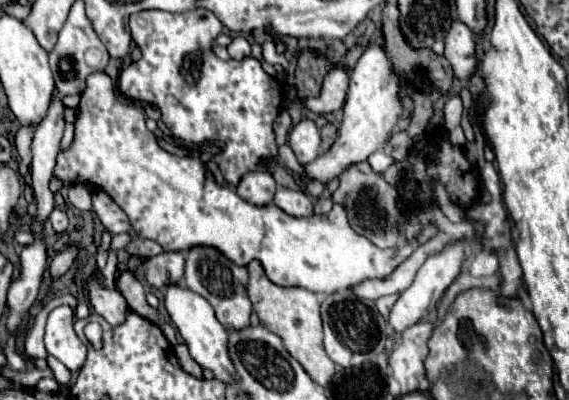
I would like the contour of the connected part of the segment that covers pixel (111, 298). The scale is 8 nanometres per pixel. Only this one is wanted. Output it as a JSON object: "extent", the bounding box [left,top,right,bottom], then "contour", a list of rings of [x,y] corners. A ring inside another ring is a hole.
{"extent":[88,232,128,326],"contour":[[[106,232],[106,234],[102,234],[102,244],[98,248],[96,272],[88,278],[88,300],[90,300],[92,308],[96,310],[96,314],[100,314],[110,326],[118,326],[124,322],[124,312],[128,310],[128,304],[116,288],[104,286],[102,268],[106,266],[108,246],[110,246],[110,234]]]}

